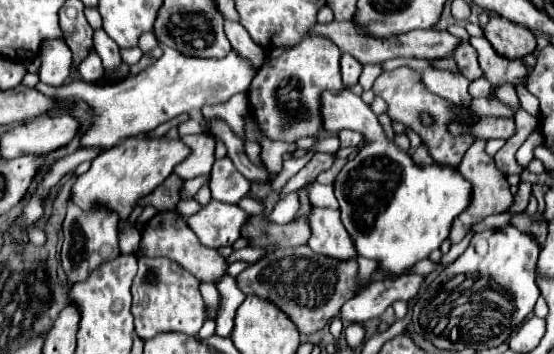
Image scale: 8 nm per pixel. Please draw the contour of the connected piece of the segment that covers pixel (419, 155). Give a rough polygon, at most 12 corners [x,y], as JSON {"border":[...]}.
{"border":[[426,145],[412,151],[416,165],[440,165],[426,153]]}

